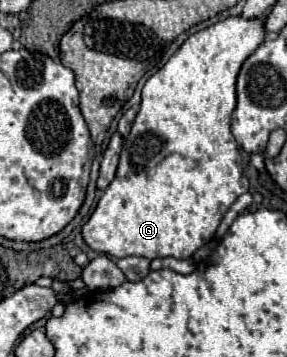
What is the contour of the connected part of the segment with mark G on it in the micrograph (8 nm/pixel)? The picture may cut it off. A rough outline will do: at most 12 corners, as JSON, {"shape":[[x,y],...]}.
{"shape":[[260,19],[188,37],[142,87],[82,225],[190,259],[248,191],[230,133]]}

